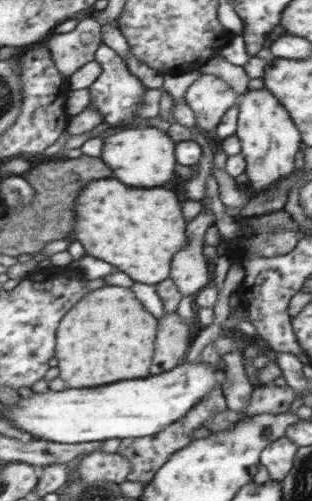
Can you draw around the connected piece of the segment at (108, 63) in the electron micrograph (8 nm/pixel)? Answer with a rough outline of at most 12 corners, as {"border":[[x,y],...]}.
{"border":[[101,44],[89,104],[105,124],[137,116],[145,87]]}

